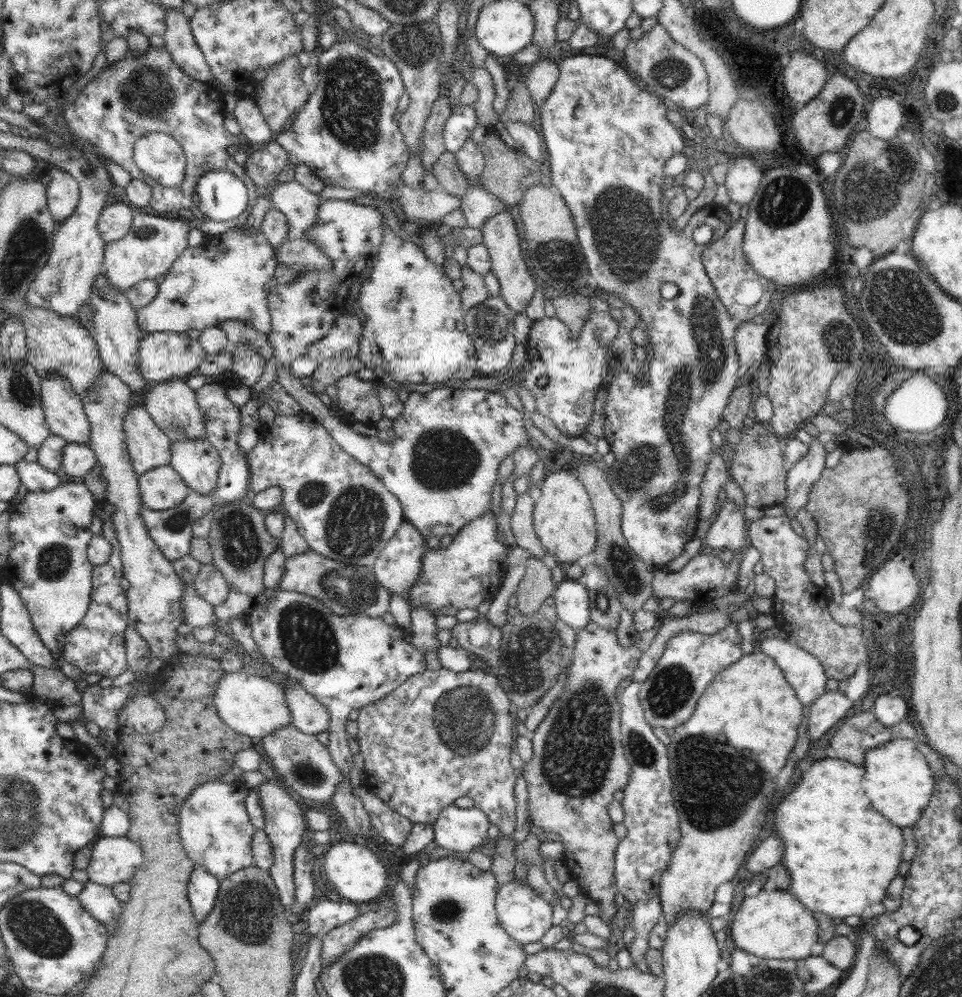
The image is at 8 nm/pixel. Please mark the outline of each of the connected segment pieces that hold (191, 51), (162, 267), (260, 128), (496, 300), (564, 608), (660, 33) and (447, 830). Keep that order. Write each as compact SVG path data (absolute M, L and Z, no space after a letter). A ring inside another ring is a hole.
M166 8L164 47L170 53L174 63L180 67L182 72L204 83L214 80L211 74L211 67L206 63L206 59L191 33L189 20L182 12L173 8Z
M132 207L132 212L133 219L128 234L120 240L104 245L103 270L105 271L105 277L109 284L111 284L111 288L116 287L124 293L141 280L154 281L157 276L165 275L170 270L170 267L173 266L174 261L188 247L188 232L190 231L188 220L179 217L168 219L138 207Z
M240 94L232 115L240 125L241 133L250 142L266 145L272 140L272 130L264 121L260 107L251 96Z
M490 295L484 302L465 309L466 332L472 337L475 346L476 366L479 374L496 376L510 366L512 352L516 346L516 336L514 336L515 313L499 295Z
M564 578L552 598L555 600L557 618L574 630L583 629L591 621L588 592L578 581Z
M660 23L645 32L640 40L630 39L623 52L627 71L634 72L642 86L646 86L650 93L660 96L672 107L682 112L701 112L709 101L708 73L704 63L689 52L686 46L676 43Z
M450 805L438 815L433 824L434 845L453 850L463 857L478 856L478 850L487 838L491 822L478 808L458 808Z

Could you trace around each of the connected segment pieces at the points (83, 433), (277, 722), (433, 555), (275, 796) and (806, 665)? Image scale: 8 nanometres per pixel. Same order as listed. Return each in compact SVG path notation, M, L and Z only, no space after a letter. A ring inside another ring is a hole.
M61 374L40 376L40 378L42 410L45 414L49 432L61 436L68 443L86 445L90 438L90 423L83 409L81 396L74 392L69 380Z
M240 671L226 673L219 678L213 692L213 705L224 724L240 734L252 737L256 742L274 729L291 724L284 688L267 678L246 675Z
M487 512L464 526L447 548L430 549L424 539L424 557L420 576L410 589L408 602L411 612L418 607L429 610L446 608L478 608L485 600L493 599L507 572L508 547L497 540L498 524L494 513Z
M266 778L257 786L257 791L260 794L260 803L264 809L265 827L263 831L268 835L272 843L272 850L275 856L274 864L268 870L269 875L274 881L278 891L278 896L282 906L292 906L295 903L295 884L293 881L294 870L294 853L298 845L302 842L302 834L304 834L305 814L298 807L294 798L289 795L287 787L281 781L276 779Z
M763 637L760 650L771 656L782 670L803 705L811 705L826 692L827 676L820 661L792 640Z

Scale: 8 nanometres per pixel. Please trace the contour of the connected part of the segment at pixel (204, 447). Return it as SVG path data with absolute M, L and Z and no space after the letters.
M206 438L173 442L169 465L181 476L191 492L208 494L217 485L220 455Z

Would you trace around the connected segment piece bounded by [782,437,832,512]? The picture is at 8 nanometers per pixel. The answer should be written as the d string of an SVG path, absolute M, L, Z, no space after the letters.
M813 437L806 456L788 466L785 480L786 498L782 502L785 509L796 512L800 508L805 508L812 485L826 468L826 455L832 446L818 443L815 438Z

